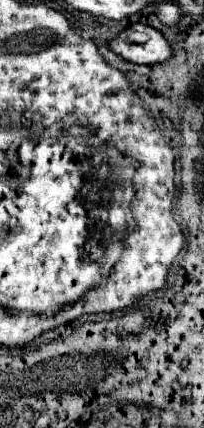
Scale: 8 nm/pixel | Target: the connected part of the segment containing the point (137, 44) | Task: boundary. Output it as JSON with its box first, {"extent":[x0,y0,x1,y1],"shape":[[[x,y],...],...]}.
{"extent":[107,23,173,65],"shape":[[[131,23],[125,31],[107,41],[107,45],[125,61],[137,65],[155,65],[173,55],[165,37],[157,29],[143,23]]]}

